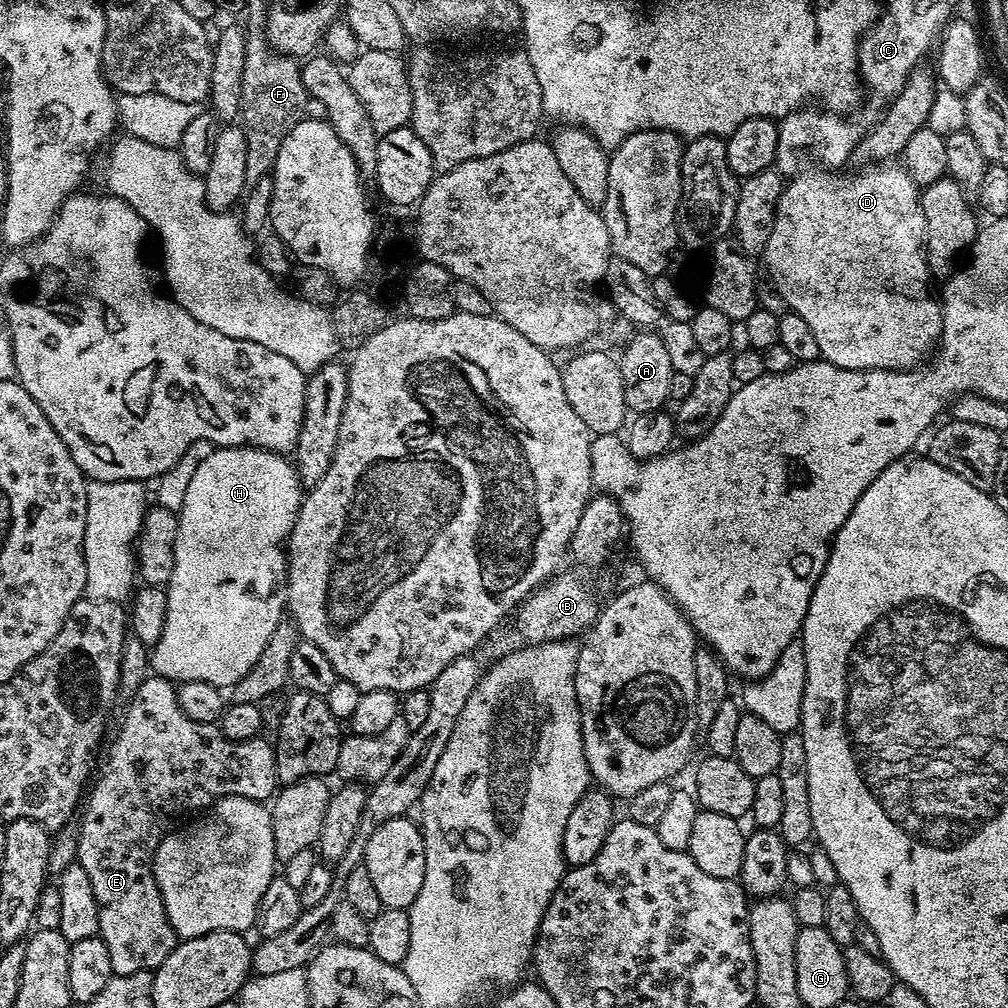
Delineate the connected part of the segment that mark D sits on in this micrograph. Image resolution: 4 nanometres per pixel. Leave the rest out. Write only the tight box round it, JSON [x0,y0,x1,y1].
[762,162,944,372]

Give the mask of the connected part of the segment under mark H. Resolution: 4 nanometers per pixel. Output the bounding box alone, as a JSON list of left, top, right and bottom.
[150,447,302,690]

